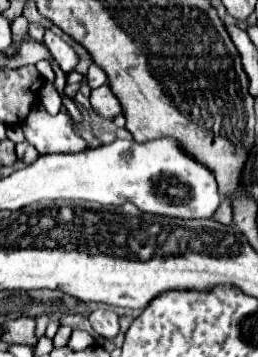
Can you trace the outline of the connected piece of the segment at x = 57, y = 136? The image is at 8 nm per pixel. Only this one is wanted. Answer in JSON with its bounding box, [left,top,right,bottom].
[21,102,87,154]

